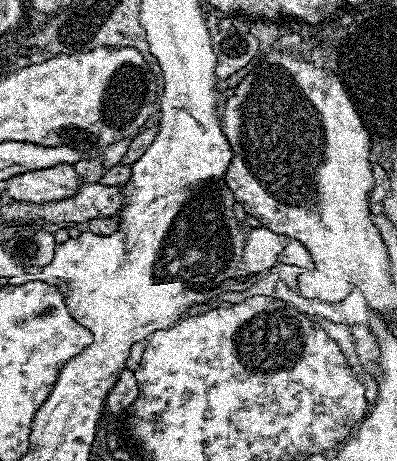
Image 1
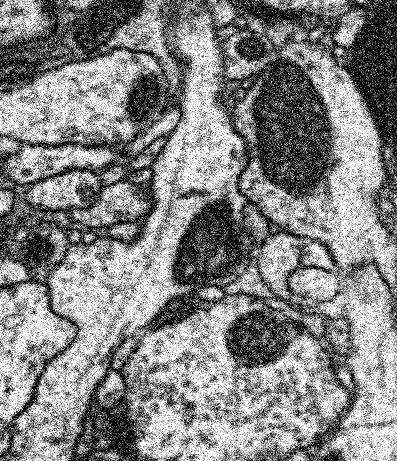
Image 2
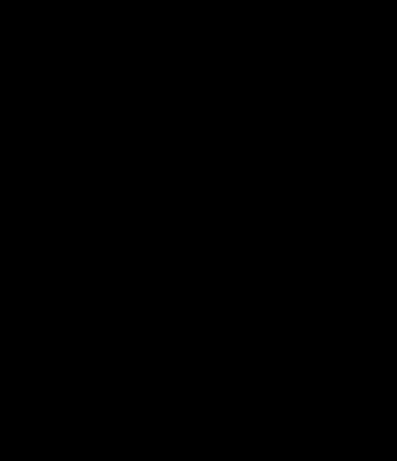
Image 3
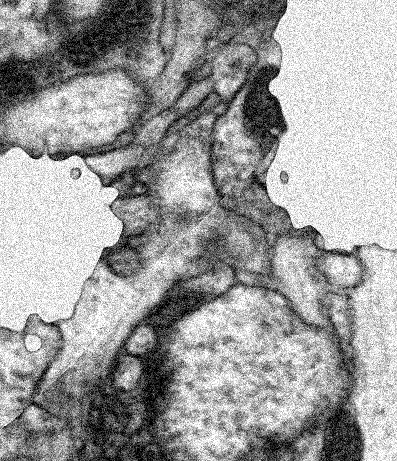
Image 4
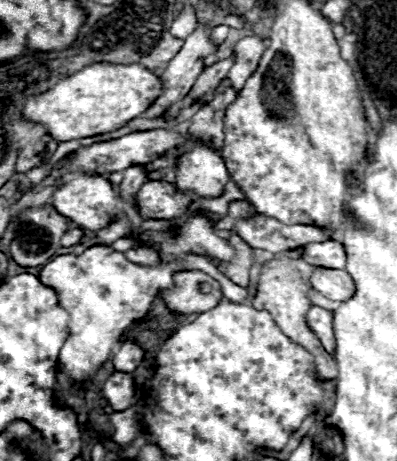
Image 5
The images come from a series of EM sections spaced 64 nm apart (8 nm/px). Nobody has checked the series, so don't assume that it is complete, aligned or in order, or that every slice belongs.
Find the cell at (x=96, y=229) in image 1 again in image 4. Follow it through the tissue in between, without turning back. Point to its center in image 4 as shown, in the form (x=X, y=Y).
(x=123, y=261)

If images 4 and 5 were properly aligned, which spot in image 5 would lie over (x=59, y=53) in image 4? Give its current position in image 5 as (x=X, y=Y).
(x=72, y=38)

